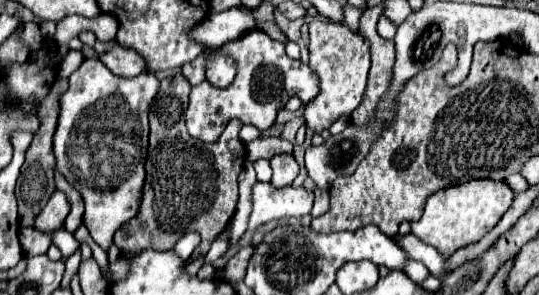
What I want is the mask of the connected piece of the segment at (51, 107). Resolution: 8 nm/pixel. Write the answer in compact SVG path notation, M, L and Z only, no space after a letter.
M56 80L44 100L44 104L40 106L40 120L42 126L40 130L34 134L34 140L26 152L26 160L22 164L20 176L18 176L18 184L16 184L16 198L18 198L18 216L20 216L20 224L22 226L32 226L36 214L44 208L44 204L48 202L48 198L52 196L52 192L56 190L54 184L54 164L56 158L52 154L52 136L56 132L56 124L58 124L58 114L60 114L60 96L68 90L68 80Z

